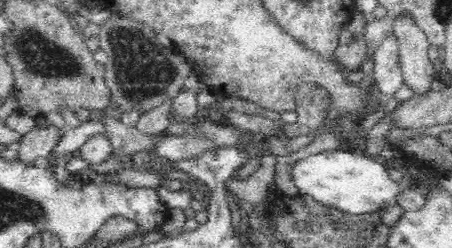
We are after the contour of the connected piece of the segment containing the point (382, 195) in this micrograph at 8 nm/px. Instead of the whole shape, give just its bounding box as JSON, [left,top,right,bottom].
[290,146,399,215]

